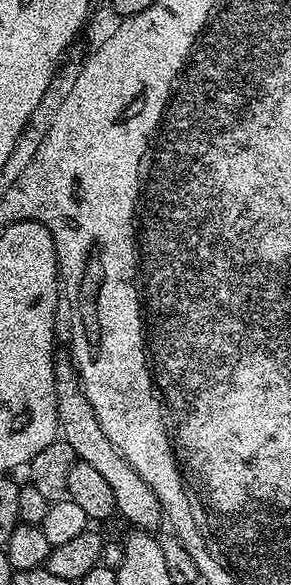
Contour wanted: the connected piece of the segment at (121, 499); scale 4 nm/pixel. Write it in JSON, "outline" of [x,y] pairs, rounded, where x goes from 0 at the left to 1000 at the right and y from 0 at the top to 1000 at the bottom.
{"outline":[[[199,609],[182,619],[189,634],[189,675],[196,677],[196,732],[206,745],[230,757],[244,757],[244,771],[271,788],[302,791],[306,797],[326,798],[340,805],[351,819],[375,827],[385,843],[395,846],[402,862],[402,877],[430,882],[447,899],[502,908],[536,906],[536,897],[560,891],[560,872],[533,839],[491,826],[491,812],[436,791],[436,785],[354,744],[354,730],[340,730],[340,716],[326,716],[326,703],[299,682],[292,665],[278,658],[278,646],[265,643],[265,627],[251,622],[234,609]]]}

